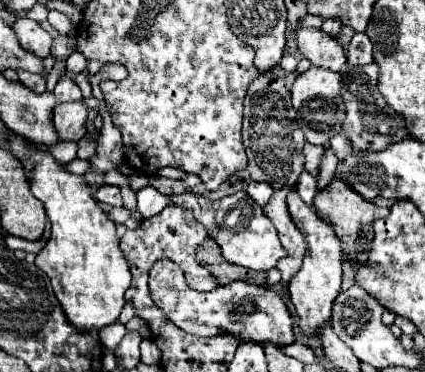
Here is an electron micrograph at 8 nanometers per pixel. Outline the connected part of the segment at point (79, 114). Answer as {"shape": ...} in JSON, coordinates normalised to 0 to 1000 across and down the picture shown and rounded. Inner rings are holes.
{"shape":[[[198,269],[132,280],[127,290],[127,339],[141,360],[141,376],[184,382],[202,360],[202,323],[207,323],[207,285]]]}

